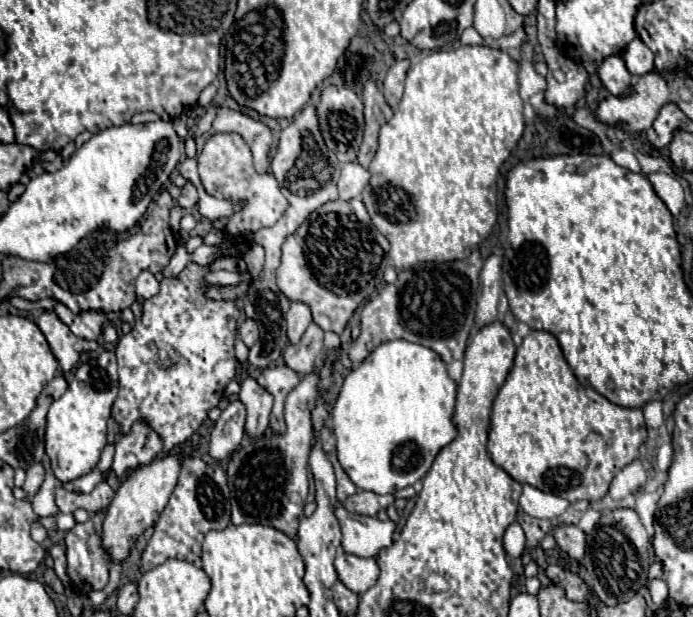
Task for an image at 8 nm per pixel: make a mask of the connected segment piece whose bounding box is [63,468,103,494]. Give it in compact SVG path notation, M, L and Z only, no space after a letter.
M95 468L93 472L89 472L89 474L85 474L85 476L81 476L77 482L71 482L71 484L63 484L65 488L69 488L69 490L77 490L78 493L88 494L103 480L103 476L101 476L101 472Z

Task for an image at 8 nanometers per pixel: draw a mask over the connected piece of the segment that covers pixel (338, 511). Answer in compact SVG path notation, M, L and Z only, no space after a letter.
M337 504L335 508L335 516L343 532L341 548L347 554L377 556L381 548L387 548L393 542L395 524L391 520L351 514L341 504Z

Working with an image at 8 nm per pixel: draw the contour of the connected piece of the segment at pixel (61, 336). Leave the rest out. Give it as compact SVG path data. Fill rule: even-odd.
M43 312L37 318L37 326L45 334L55 358L59 360L59 366L63 372L69 372L79 362L79 354L86 351L97 351L100 346L96 340L81 340L71 334L69 326L59 320L55 312Z

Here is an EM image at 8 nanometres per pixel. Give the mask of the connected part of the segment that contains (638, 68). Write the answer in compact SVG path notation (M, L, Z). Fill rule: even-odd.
M635 38L633 42L629 42L621 56L631 74L647 74L653 70L653 52L645 48L641 38Z

